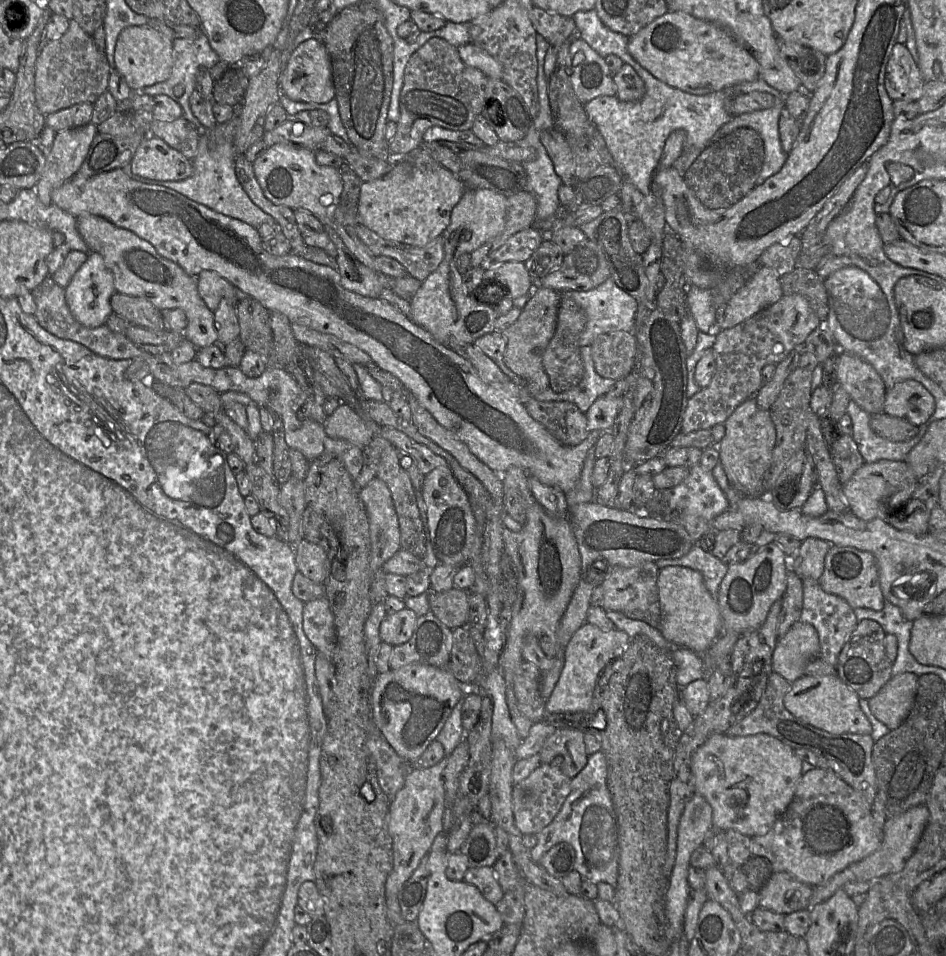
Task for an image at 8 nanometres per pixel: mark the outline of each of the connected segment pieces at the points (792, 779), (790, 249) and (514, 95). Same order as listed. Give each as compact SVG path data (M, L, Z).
M725 733L712 734L693 754L691 760L691 770L694 777L695 793L703 796L712 807L712 823L716 831L726 831L734 829L749 837L766 834L775 824L776 820L785 812L791 803L797 784L802 777L802 759L794 753L794 749L783 743L779 739L764 733L749 736L728 736Z
M794 235L784 241L770 245L759 257L761 265L774 269L782 276L794 269L802 251L801 239Z
M492 78L487 79L482 115L506 143L522 140L533 120L521 95L503 80Z

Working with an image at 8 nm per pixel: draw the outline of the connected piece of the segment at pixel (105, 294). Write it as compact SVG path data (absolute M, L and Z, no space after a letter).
M90 252L65 288L65 299L71 314L80 324L87 328L96 328L105 325L113 312L110 300L115 292L113 274L106 267L103 257L99 253Z

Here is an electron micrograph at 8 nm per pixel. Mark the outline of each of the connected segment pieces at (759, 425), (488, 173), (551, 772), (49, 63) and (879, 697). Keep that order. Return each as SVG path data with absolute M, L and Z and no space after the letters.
M754 397L740 404L724 422L725 434L717 444L720 463L728 480L744 496L767 496L763 477L770 465L776 442L776 429L768 410L758 407Z
M446 140L423 141L421 147L425 148L434 160L450 170L469 187L489 189L506 197L526 191L527 174L522 164L494 155L486 147L476 147L469 143L456 143Z
M541 763L525 779L512 786L512 808L517 828L522 834L536 834L557 815L571 789L572 779L557 765Z
M69 20L67 32L56 41L48 41L36 60L35 100L39 111L49 115L80 103L94 104L108 90L110 66L77 21Z
M910 672L892 677L868 700L874 717L890 730L897 729L910 713L916 697L918 677Z

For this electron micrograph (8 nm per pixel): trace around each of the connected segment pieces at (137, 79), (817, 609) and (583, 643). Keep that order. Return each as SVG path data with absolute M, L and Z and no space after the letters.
M149 25L128 26L119 34L115 54L117 71L133 91L165 82L171 75L174 57L173 40Z
M803 578L803 608L800 621L809 623L818 632L821 657L836 666L838 656L845 643L856 629L858 620L851 606L841 597L825 592L819 581Z
M588 622L580 627L564 649L564 666L557 684L546 701L546 712L552 714L587 710L592 703L598 673L609 662L624 653L629 646L630 639L626 632L618 628L603 631Z

